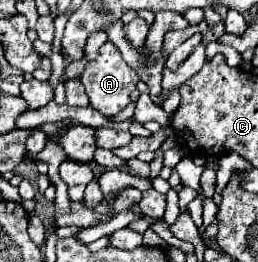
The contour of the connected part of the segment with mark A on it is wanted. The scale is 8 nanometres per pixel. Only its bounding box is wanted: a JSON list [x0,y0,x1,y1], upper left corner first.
[80,41,140,115]

